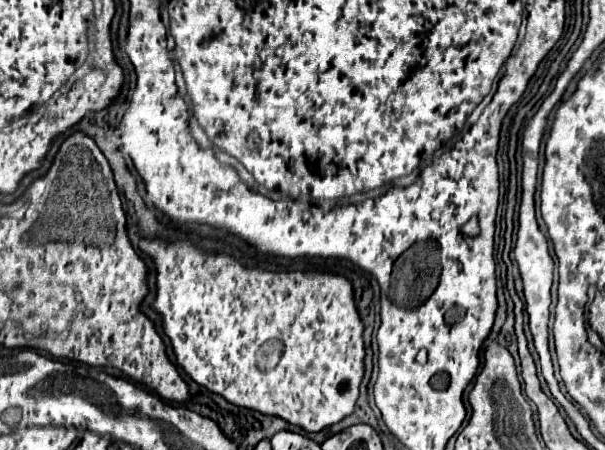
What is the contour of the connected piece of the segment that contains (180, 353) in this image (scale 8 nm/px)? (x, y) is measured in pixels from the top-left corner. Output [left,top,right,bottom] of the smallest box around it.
[139,238,365,432]

